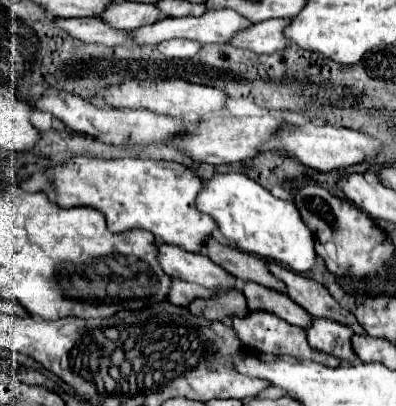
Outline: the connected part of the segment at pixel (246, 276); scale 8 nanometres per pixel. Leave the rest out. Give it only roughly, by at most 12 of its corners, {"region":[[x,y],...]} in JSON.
{"region":[[211,236],[205,252],[237,280],[279,292],[285,286],[263,258],[223,246]]}

